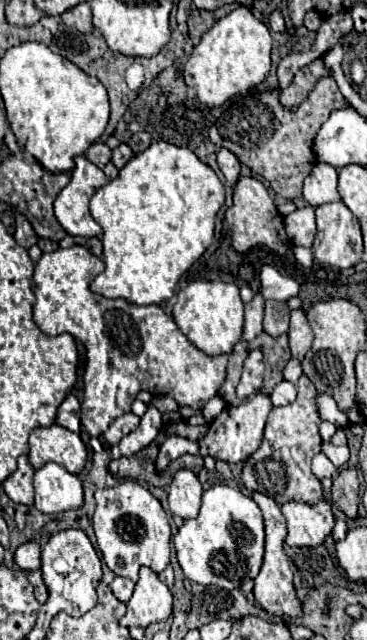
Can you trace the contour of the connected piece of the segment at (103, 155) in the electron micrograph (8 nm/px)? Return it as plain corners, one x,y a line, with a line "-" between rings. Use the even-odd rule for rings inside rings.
96,142
96,144
92,144
92,146
86,150
84,156
86,156
92,164
96,164
98,168
104,168
104,166
110,162
110,158
112,158
112,150
110,150
106,144

